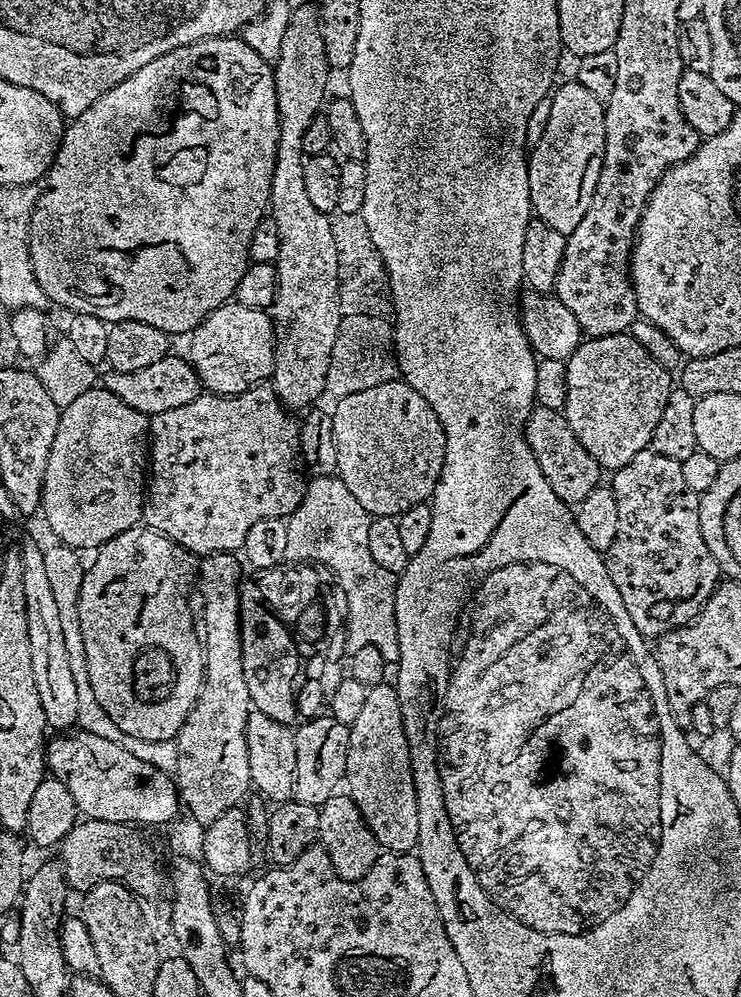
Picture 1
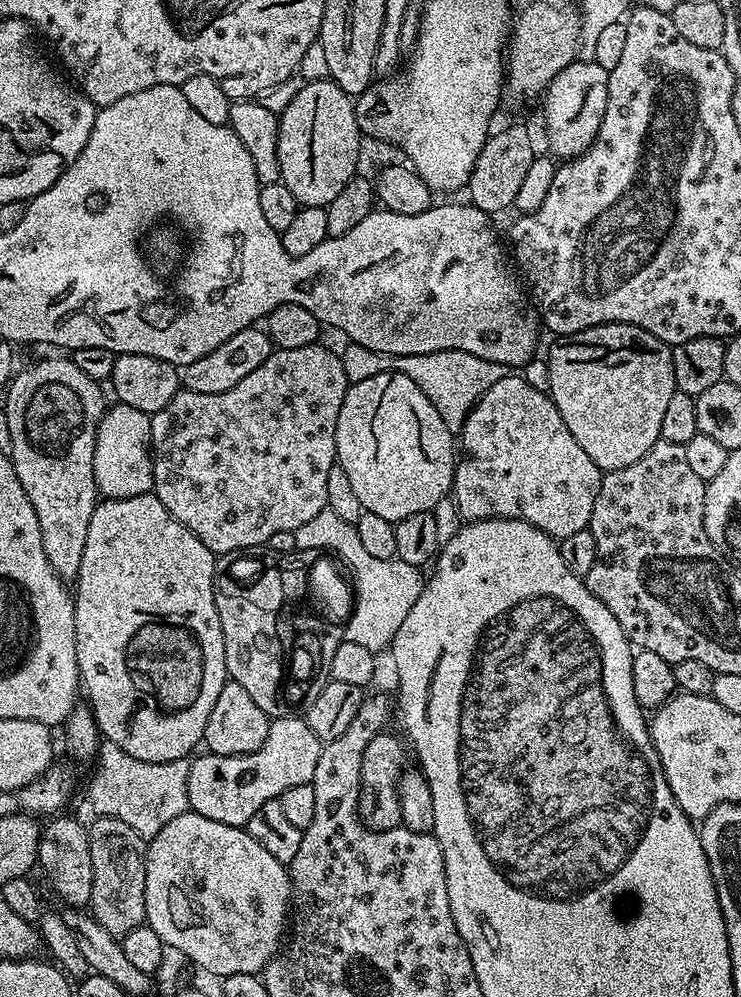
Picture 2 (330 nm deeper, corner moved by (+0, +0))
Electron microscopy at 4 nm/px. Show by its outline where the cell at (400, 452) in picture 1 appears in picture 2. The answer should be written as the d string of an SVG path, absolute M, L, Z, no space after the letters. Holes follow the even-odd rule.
M374 374L374 378L349 387L338 414L336 464L346 470L346 478L350 478L364 511L393 522L410 518L410 514L431 512L451 493L457 455L454 434L446 426L442 414L434 410L434 402L430 402L406 374Z

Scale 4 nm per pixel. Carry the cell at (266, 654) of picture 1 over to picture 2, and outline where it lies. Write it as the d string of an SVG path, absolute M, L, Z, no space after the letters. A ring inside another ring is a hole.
M267 546L261 548L241 548L238 552L223 553L216 562L216 573L212 579L212 589L214 590L214 602L218 610L218 618L222 622L222 634L224 635L224 645L226 646L226 670L228 671L231 683L242 686L242 690L246 690L246 694L250 694L250 698L254 698L254 702L258 702L258 706L262 706L262 710L270 718L300 716L307 712L310 702L314 702L314 698L318 698L318 694L322 694L325 684L330 679L328 663L330 658L334 658L334 650L338 650L338 646L344 640L344 629L346 626L334 624L334 620L326 612L320 612L318 616L308 618L308 620L300 620L300 618L294 616L294 612L288 608L288 604L304 600L304 596L288 596L286 594L282 576L278 576L278 552L272 552Z

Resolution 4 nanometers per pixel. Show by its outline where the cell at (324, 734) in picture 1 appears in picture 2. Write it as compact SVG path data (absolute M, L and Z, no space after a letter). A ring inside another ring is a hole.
M278 716L268 725L266 742L258 746L250 754L234 754L233 756L214 756L211 754L197 755L190 766L190 778L186 782L188 807L191 811L202 814L202 818L210 818L214 822L229 824L235 828L243 828L248 819L261 806L271 800L278 800L286 790L293 786L302 786L312 783L314 770L318 767L318 758L322 742L310 730L310 726L300 716Z

